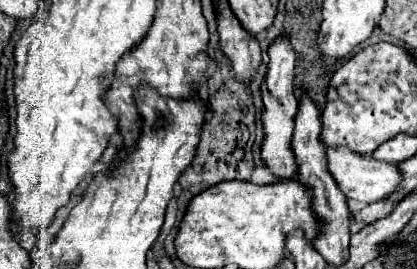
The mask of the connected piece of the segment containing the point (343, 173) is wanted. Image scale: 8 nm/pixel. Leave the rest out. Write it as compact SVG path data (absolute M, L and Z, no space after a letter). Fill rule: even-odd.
M343 146L327 148L327 162L329 162L331 176L335 178L343 194L353 200L379 202L379 200L385 200L385 196L391 196L401 184L401 170L397 164L385 164L371 156L361 156L357 152L351 152L349 148L343 148Z

